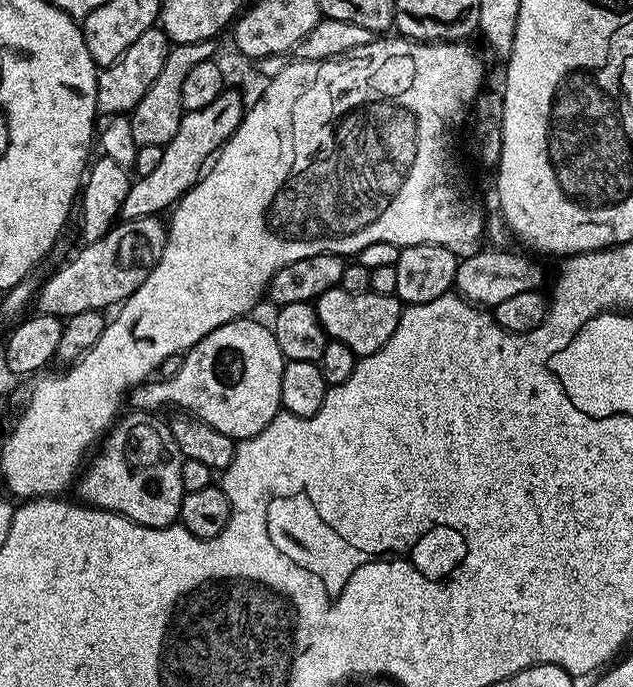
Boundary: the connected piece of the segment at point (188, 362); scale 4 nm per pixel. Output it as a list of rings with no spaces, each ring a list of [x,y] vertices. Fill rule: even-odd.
[[[252,319],[231,320],[218,326],[218,330],[210,330],[206,338],[183,353],[182,370],[172,377],[172,388],[167,388],[167,395],[172,396],[172,406],[192,413],[214,430],[222,430],[222,434],[231,436],[237,442],[262,432],[281,411],[282,370],[286,361],[271,327]]]

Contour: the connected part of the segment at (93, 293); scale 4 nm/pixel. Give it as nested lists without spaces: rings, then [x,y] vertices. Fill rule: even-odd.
[[[147,216],[137,220],[125,220],[117,223],[98,242],[84,244],[81,252],[69,264],[64,264],[45,284],[39,285],[34,308],[42,316],[59,316],[67,318],[74,314],[82,314],[82,310],[108,310],[111,304],[123,305],[146,282],[148,275],[154,270],[158,258],[162,258],[164,243],[168,241],[166,224],[160,216]]]

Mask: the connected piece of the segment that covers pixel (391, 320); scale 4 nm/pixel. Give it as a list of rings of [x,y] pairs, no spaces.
[[[340,287],[331,288],[314,301],[318,322],[322,322],[324,333],[329,340],[337,340],[346,346],[357,358],[377,352],[386,341],[398,330],[402,311],[401,301],[395,296],[374,294],[371,290],[362,294],[346,294]]]

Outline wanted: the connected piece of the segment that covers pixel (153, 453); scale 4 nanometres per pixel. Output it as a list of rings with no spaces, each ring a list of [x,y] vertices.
[[[139,410],[129,413],[121,415],[108,429],[107,436],[87,461],[78,480],[79,499],[91,507],[116,512],[151,528],[169,528],[179,521],[185,493],[178,442],[174,442],[174,434],[170,434],[159,415]]]

